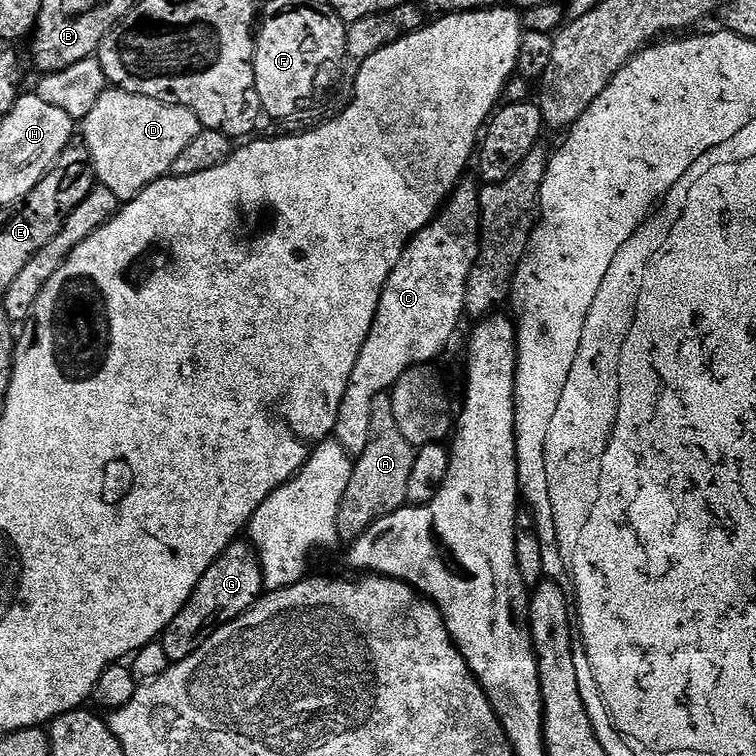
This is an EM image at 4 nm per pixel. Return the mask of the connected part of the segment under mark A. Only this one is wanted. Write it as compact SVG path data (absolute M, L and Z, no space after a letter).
M391 395L376 396L370 410L370 442L366 442L366 450L355 457L350 486L346 486L346 494L342 494L342 506L338 506L336 521L341 541L357 540L366 534L366 530L370 530L370 526L374 526L374 522L394 514L408 504L406 489L415 457L416 449L410 442L406 442L406 438L402 438L402 430L398 430Z

